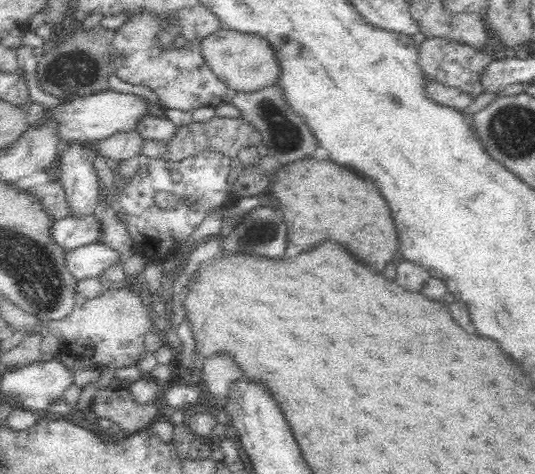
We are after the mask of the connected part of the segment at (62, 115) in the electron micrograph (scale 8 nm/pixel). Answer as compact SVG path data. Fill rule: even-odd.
M103 90L97 94L89 94L89 96L73 96L71 100L67 100L65 104L57 106L55 110L47 110L47 116L55 116L59 120L59 132L61 132L61 140L63 142L99 142L105 140L109 136L121 134L121 132L137 132L139 122L149 114L149 106L147 100L143 96L135 96L135 94L121 94L115 90Z

